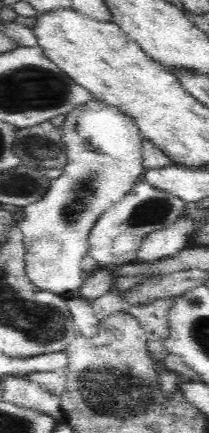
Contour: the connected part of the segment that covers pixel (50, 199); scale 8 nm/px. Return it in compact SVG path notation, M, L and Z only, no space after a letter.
M99 101L89 102L66 116L63 139L67 143L66 154L69 166L64 173L52 181L47 196L42 201L26 206L26 221L18 227L24 235L26 254L26 275L41 290L49 291L64 297L77 296L82 287L83 270L81 260L88 254L88 237L93 225L99 220L102 212L111 208L130 188L136 184L141 172L145 172L141 161L141 144L143 137L134 124L133 117L125 115L119 108L109 107Z

